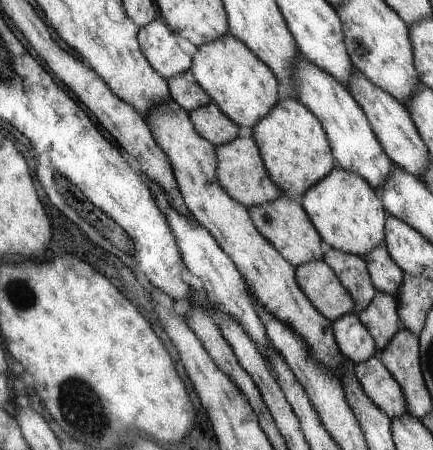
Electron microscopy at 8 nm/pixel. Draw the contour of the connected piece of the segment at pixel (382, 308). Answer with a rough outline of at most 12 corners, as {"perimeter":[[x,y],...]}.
{"perimeter":[[377,290],[357,313],[379,353],[401,328],[396,296]]}

